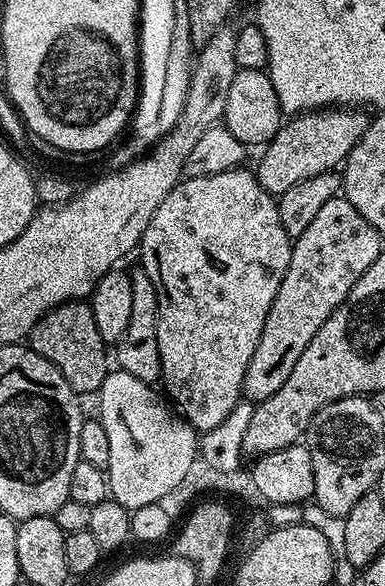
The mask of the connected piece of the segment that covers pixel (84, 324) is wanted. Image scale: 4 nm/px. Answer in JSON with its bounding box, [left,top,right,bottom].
[27,300,111,395]

